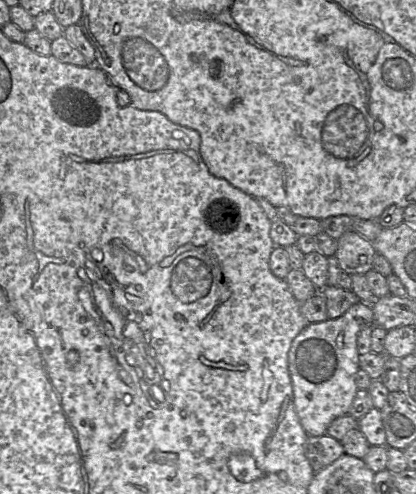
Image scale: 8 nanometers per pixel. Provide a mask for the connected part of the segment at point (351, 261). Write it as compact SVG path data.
M348 231L337 239L335 256L341 269L350 276L372 270L375 255L372 243L355 231Z

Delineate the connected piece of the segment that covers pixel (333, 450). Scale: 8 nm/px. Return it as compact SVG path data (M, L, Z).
M326 434L309 436L306 443L306 457L313 471L319 472L344 454L340 441Z

